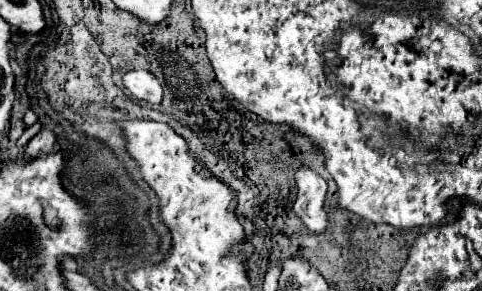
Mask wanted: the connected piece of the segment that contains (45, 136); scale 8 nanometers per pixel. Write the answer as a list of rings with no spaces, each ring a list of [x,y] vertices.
[[[43,129],[43,131],[39,131],[39,133],[29,141],[29,145],[27,145],[27,149],[25,149],[25,155],[27,155],[27,157],[45,155],[45,153],[49,153],[49,151],[53,149],[55,141],[57,141],[55,133]]]

